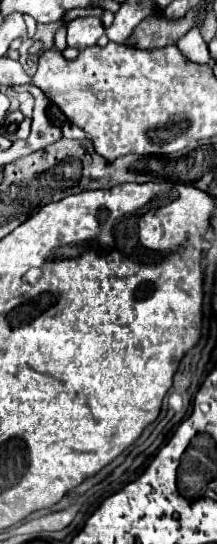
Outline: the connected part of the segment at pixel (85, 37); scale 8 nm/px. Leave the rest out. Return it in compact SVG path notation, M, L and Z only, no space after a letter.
M77 17L75 21L67 23L67 45L85 49L97 43L97 39L105 33L105 27L99 17Z

